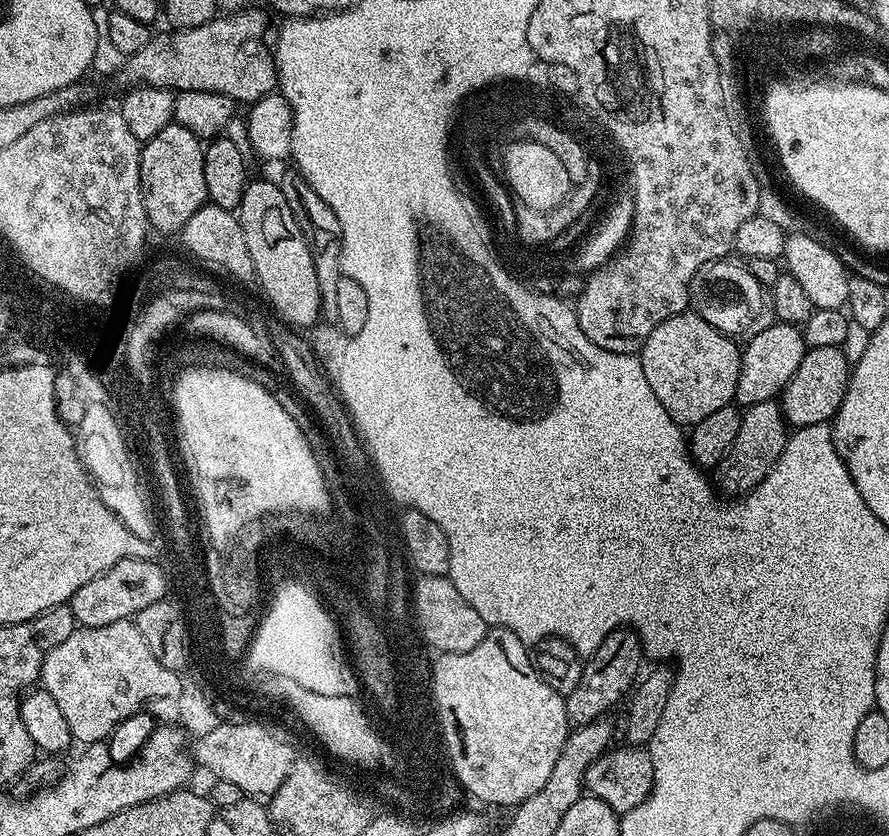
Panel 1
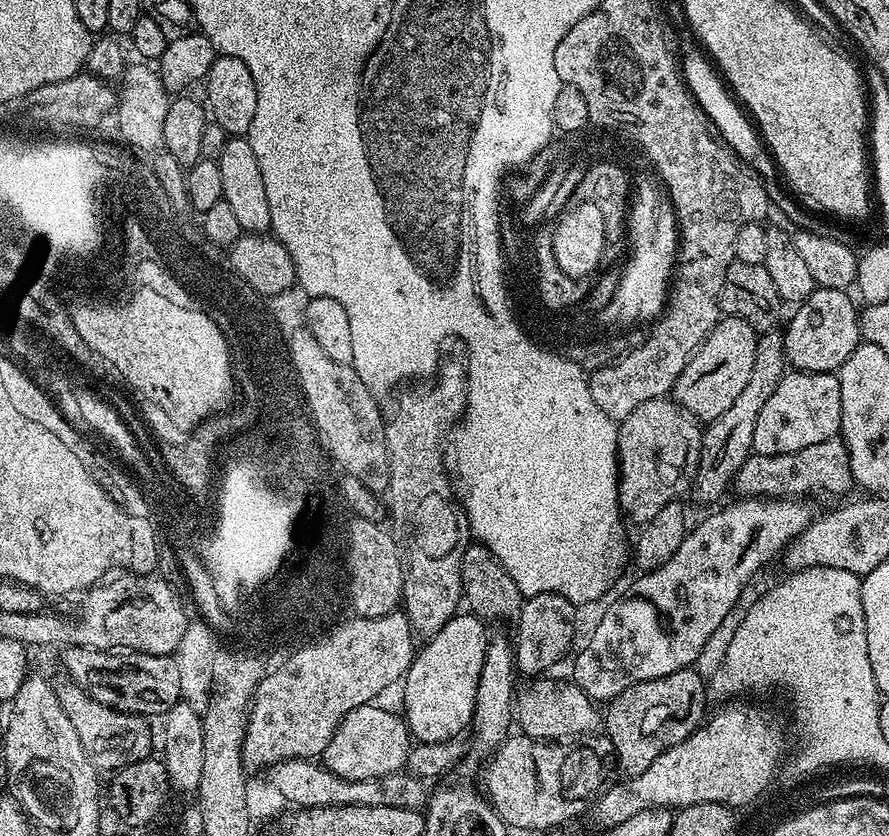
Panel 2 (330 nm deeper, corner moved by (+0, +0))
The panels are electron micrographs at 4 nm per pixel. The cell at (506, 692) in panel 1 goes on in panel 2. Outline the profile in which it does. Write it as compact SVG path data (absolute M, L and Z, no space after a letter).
M471 614L453 616L428 644L417 651L412 665L402 677L404 684L404 709L402 715L408 731L419 743L442 743L455 740L463 728L472 723L476 711L478 682L482 662L488 649L489 629L485 621Z

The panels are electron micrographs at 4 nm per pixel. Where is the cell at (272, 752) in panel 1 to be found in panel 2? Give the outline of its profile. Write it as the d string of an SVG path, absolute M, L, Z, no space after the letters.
M379 703L363 704L346 718L334 730L334 738L326 746L322 764L344 779L364 780L381 778L391 772L399 772L405 767L407 756L414 744L403 715L391 712L388 708L379 708Z

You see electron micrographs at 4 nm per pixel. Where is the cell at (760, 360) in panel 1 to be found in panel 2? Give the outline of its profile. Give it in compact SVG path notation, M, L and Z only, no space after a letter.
M816 287L804 303L795 309L796 312L788 320L788 328L783 329L784 349L789 365L798 372L831 372L835 373L854 354L854 350L862 343L860 335L860 312L856 308L857 301L848 297L843 288Z

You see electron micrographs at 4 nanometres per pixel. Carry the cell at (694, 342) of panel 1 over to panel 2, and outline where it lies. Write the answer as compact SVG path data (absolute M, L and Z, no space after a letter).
M721 318L712 333L701 342L700 349L692 355L690 362L686 362L686 370L678 374L678 382L674 386L676 403L700 422L726 414L727 408L738 399L738 393L746 387L750 378L757 335L756 329L742 318Z

